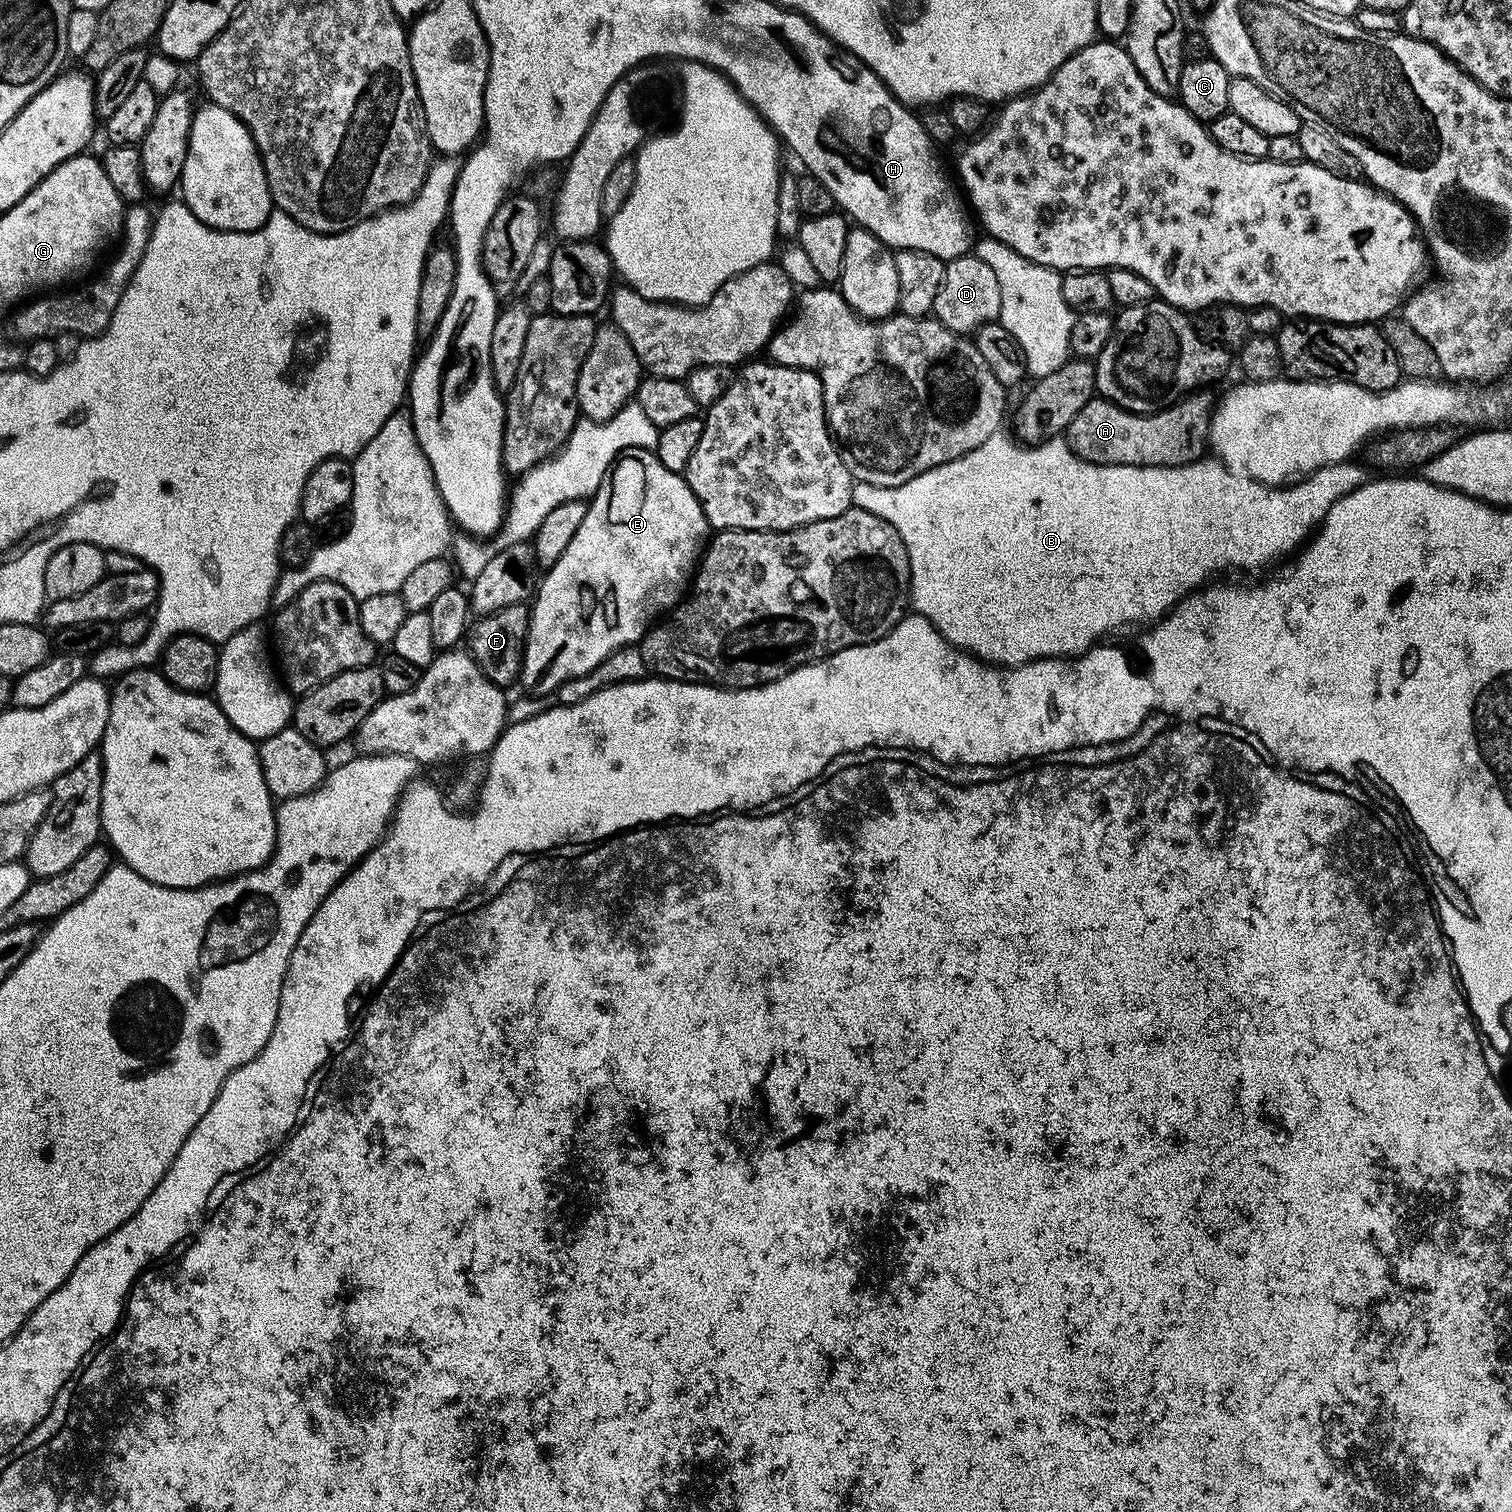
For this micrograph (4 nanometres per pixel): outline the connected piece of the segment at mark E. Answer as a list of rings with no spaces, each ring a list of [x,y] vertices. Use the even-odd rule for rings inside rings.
[[[628,448],[621,452],[616,463],[612,465],[604,483],[601,484],[596,495],[591,497],[586,510],[586,518],[582,518],[582,526],[578,526],[574,538],[570,538],[566,550],[562,550],[558,562],[554,562],[554,566],[543,573],[544,581],[541,584],[539,581],[538,587],[535,589],[534,599],[531,601],[528,613],[528,633],[524,639],[524,657],[522,658],[522,666],[518,677],[519,683],[521,685],[524,683],[528,687],[525,689],[530,690],[533,696],[552,696],[556,688],[562,686],[568,680],[590,674],[590,670],[594,670],[594,666],[598,666],[598,662],[602,662],[602,658],[614,654],[614,650],[635,645],[643,640],[644,633],[648,631],[653,623],[652,616],[658,615],[659,612],[665,611],[664,613],[667,613],[681,603],[682,597],[685,595],[686,589],[689,587],[700,563],[709,536],[708,519],[705,518],[698,498],[690,490],[688,481],[684,479],[681,473],[666,470],[666,466],[662,466],[662,462],[657,458],[655,451],[647,448]]]

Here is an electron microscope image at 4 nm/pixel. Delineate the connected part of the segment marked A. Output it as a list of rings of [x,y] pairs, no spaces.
[[[1211,391],[1189,392],[1161,412],[1127,412],[1114,402],[1094,398],[1086,402],[1086,406],[1078,410],[1074,422],[1070,422],[1067,446],[1088,464],[1139,468],[1181,468],[1184,464],[1193,464],[1209,447],[1208,427],[1214,411],[1214,396],[1212,400],[1208,392]]]

